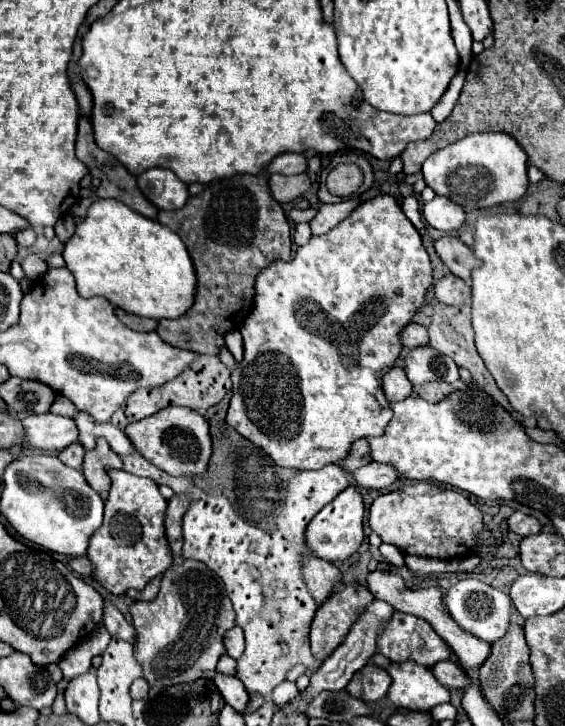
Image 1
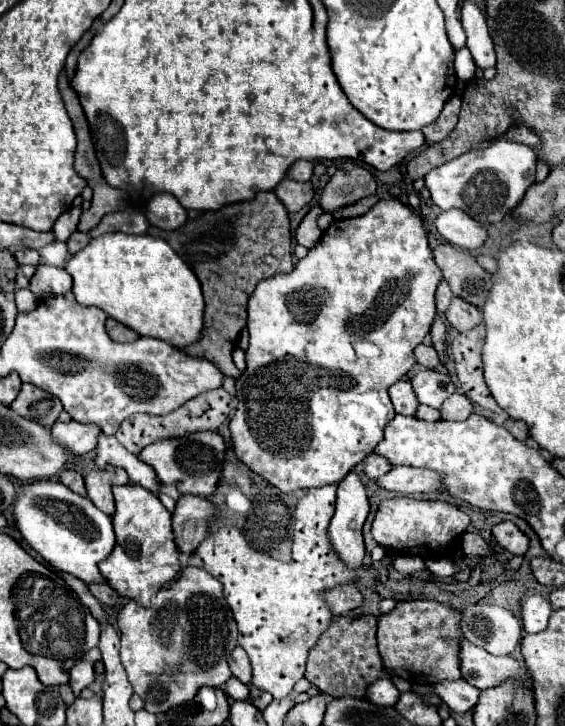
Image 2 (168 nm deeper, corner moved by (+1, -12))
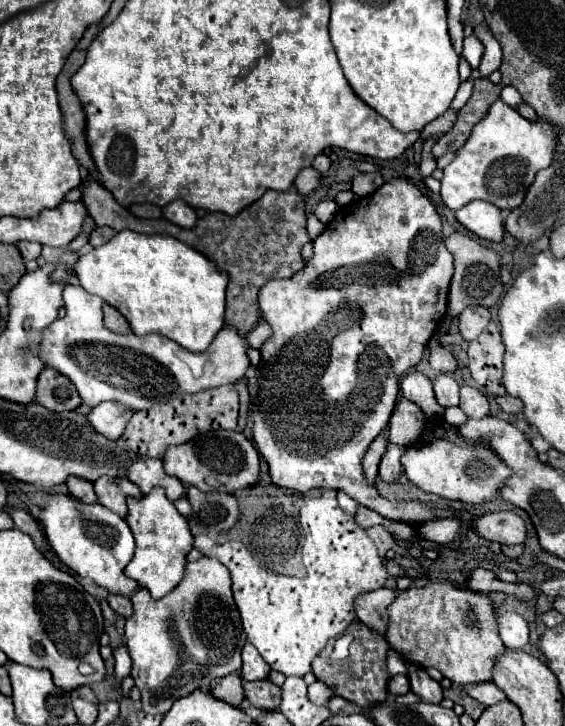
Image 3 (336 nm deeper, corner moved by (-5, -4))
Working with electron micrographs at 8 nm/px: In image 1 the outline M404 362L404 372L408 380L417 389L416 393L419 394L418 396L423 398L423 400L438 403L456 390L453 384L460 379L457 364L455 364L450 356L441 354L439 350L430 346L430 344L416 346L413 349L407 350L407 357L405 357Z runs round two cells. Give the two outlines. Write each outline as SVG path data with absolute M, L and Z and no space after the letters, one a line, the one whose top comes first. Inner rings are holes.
M430 344L407 350L404 362L404 372L415 389L432 381L442 381L453 385L460 379L458 366L452 358L441 354Z
M432 381L430 383L422 384L416 389L416 393L419 394L418 396L431 403L442 401L443 398L456 390L452 384L442 381Z

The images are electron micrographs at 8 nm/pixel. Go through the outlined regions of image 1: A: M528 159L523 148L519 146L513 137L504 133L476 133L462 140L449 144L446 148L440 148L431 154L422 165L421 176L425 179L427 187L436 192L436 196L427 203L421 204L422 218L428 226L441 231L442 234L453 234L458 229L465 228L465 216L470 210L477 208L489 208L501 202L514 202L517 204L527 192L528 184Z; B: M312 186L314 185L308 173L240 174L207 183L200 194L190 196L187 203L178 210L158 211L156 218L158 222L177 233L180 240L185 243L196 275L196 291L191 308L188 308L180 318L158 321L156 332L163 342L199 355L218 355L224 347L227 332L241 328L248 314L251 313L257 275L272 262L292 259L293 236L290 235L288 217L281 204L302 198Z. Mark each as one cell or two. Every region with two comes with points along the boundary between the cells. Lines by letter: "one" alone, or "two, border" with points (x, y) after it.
A: two, border (437, 195), (445, 195), (467, 213)
B: two, border (268, 175), (270, 195), (281, 203)

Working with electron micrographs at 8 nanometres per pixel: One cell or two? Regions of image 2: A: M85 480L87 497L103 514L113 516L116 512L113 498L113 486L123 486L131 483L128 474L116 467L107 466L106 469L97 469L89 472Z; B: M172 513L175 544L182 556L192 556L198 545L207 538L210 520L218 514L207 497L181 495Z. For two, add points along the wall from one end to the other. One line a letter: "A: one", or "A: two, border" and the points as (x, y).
A: one
B: one

